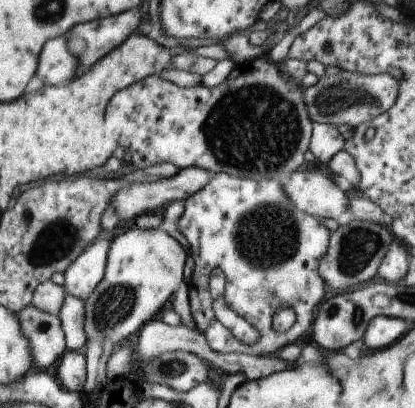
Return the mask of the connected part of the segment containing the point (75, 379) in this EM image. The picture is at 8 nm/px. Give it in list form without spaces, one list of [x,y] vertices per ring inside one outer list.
[[[68,351],[58,365],[58,377],[71,391],[85,391],[88,382],[88,359],[85,352]]]

